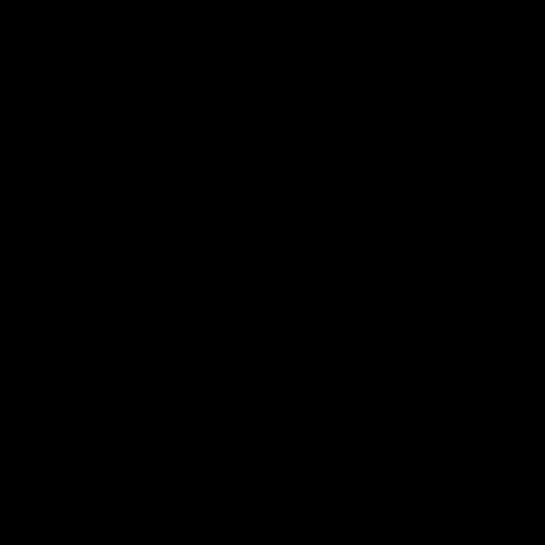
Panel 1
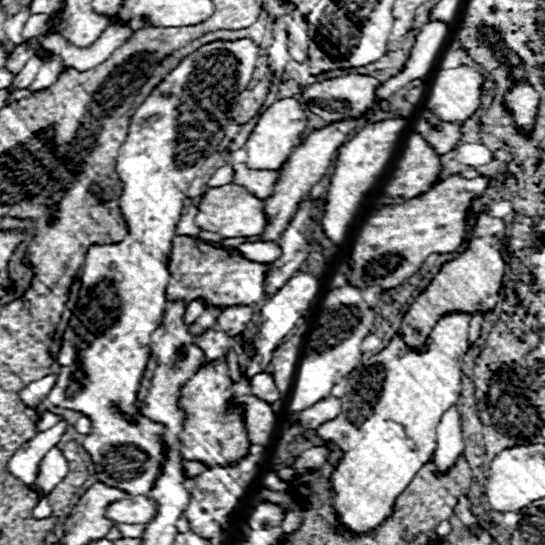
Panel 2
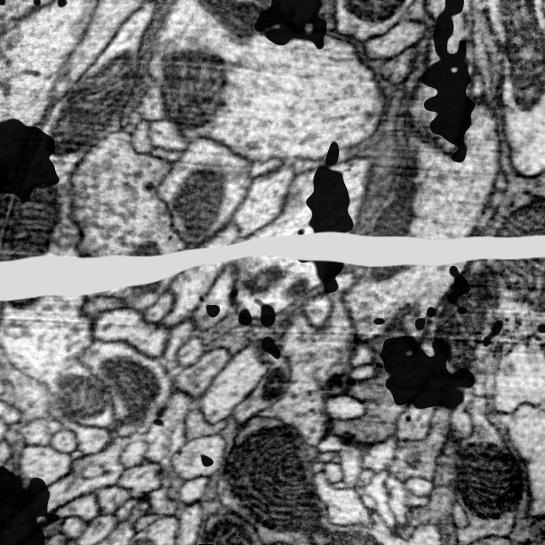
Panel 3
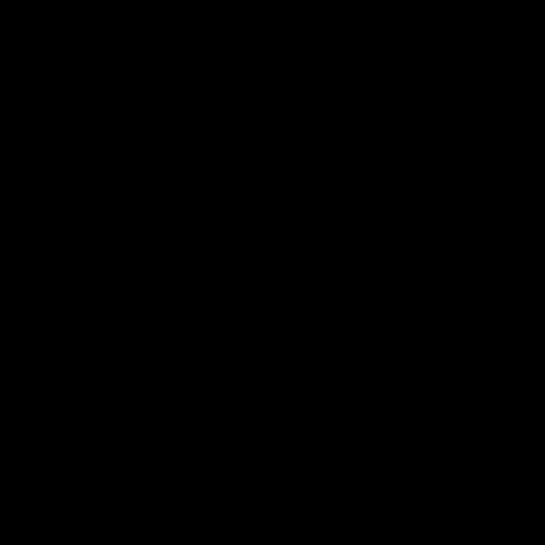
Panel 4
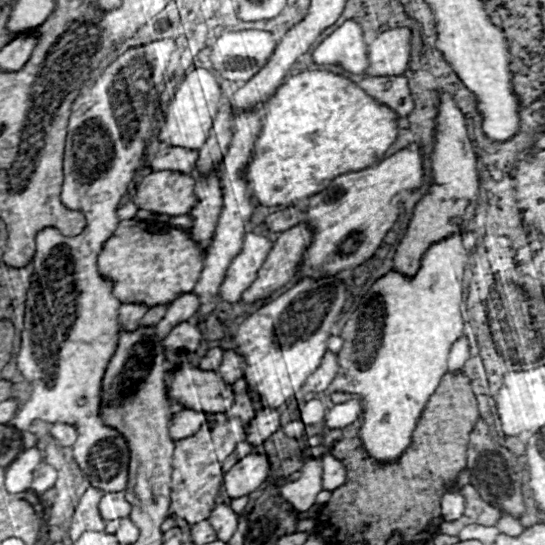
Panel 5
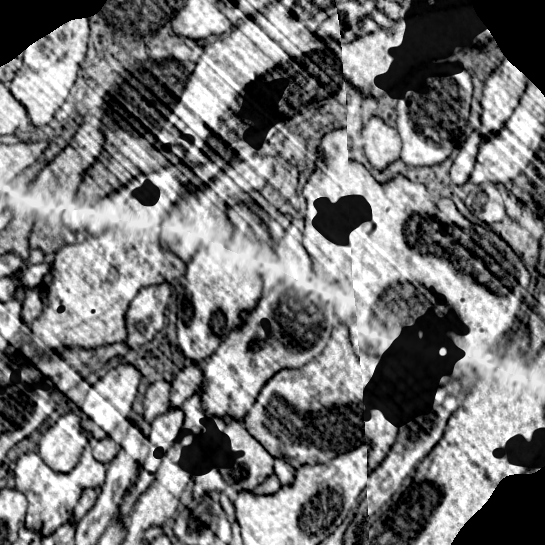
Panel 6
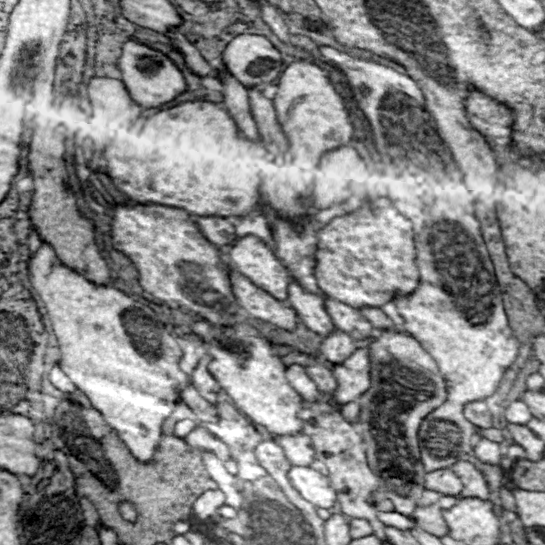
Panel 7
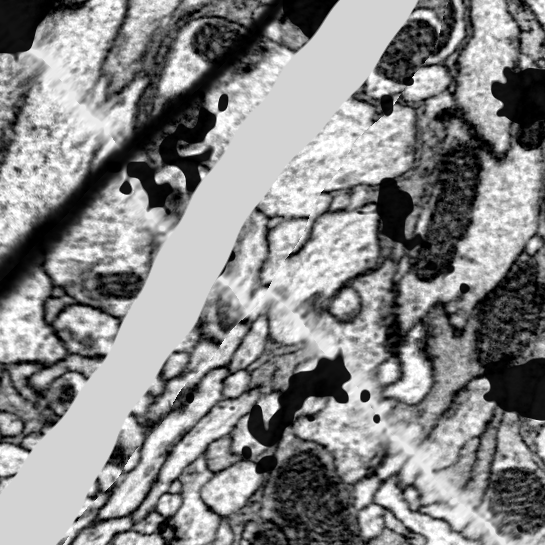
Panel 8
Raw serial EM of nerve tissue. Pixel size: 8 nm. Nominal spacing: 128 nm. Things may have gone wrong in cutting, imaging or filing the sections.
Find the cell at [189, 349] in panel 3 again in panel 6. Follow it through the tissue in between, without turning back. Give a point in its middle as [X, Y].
[156, 400]

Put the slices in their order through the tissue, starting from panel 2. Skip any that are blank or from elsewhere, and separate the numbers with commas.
2, 5, 7, 3, 8, 6

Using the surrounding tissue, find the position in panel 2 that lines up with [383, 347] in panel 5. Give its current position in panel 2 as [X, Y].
[384, 385]

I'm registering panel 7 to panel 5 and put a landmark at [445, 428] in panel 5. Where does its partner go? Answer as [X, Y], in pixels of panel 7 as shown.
[94, 474]

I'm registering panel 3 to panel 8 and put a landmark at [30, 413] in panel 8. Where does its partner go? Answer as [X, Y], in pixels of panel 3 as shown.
[51, 407]

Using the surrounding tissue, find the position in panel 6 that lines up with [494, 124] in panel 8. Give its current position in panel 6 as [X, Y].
[303, 49]

